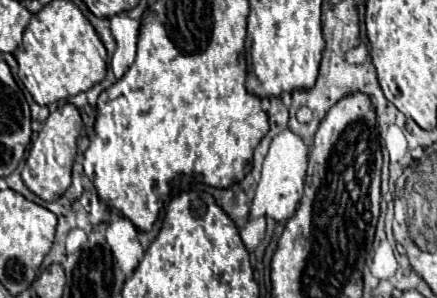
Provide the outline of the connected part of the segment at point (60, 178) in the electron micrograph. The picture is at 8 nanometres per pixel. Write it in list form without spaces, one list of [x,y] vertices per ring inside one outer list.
[[[62,104],[54,112],[50,112],[48,120],[44,122],[42,130],[38,132],[38,138],[31,144],[26,166],[22,170],[22,180],[38,198],[42,200],[56,200],[66,192],[70,186],[70,174],[72,174],[72,162],[76,156],[76,142],[82,130],[82,118],[78,108],[74,104]]]

